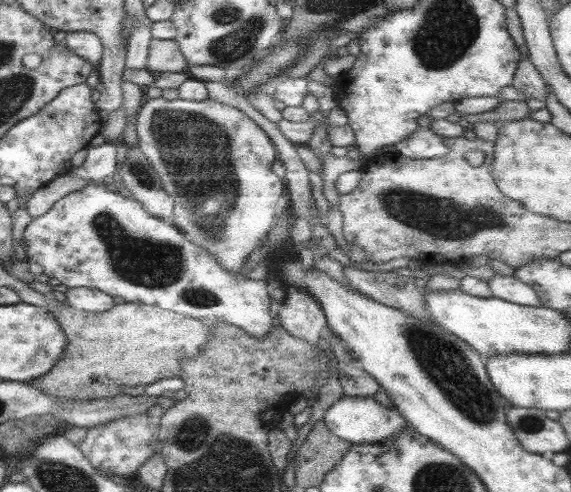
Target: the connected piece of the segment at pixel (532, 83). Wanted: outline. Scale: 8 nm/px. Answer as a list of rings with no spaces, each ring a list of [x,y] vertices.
[[[520,58],[518,61],[512,77],[511,86],[523,95],[524,101],[528,99],[546,101],[547,89],[545,89],[545,82],[541,79],[537,71],[535,71],[533,64],[528,58]]]

